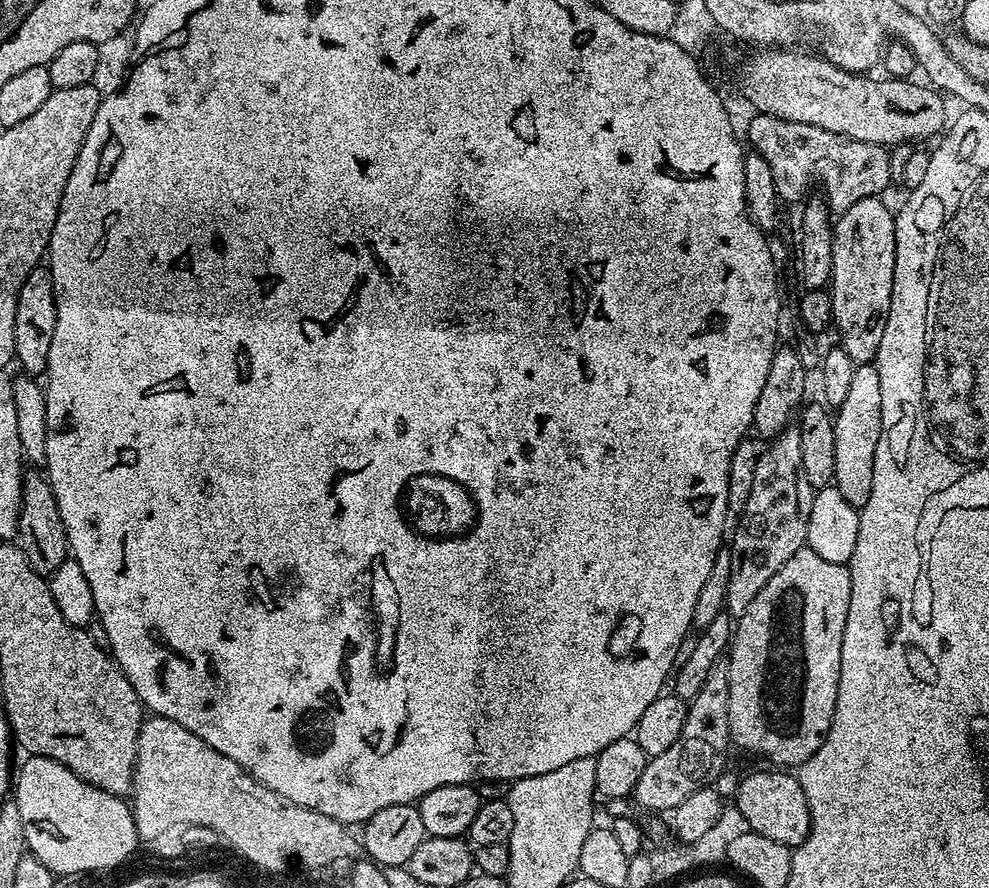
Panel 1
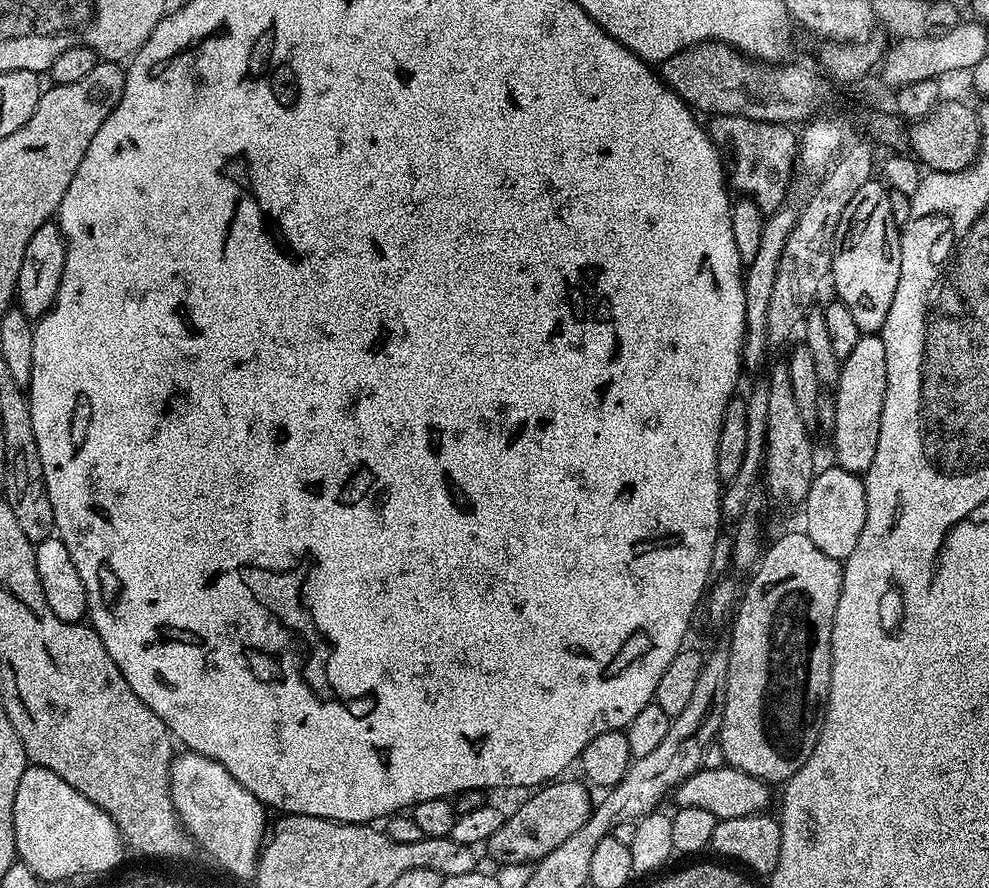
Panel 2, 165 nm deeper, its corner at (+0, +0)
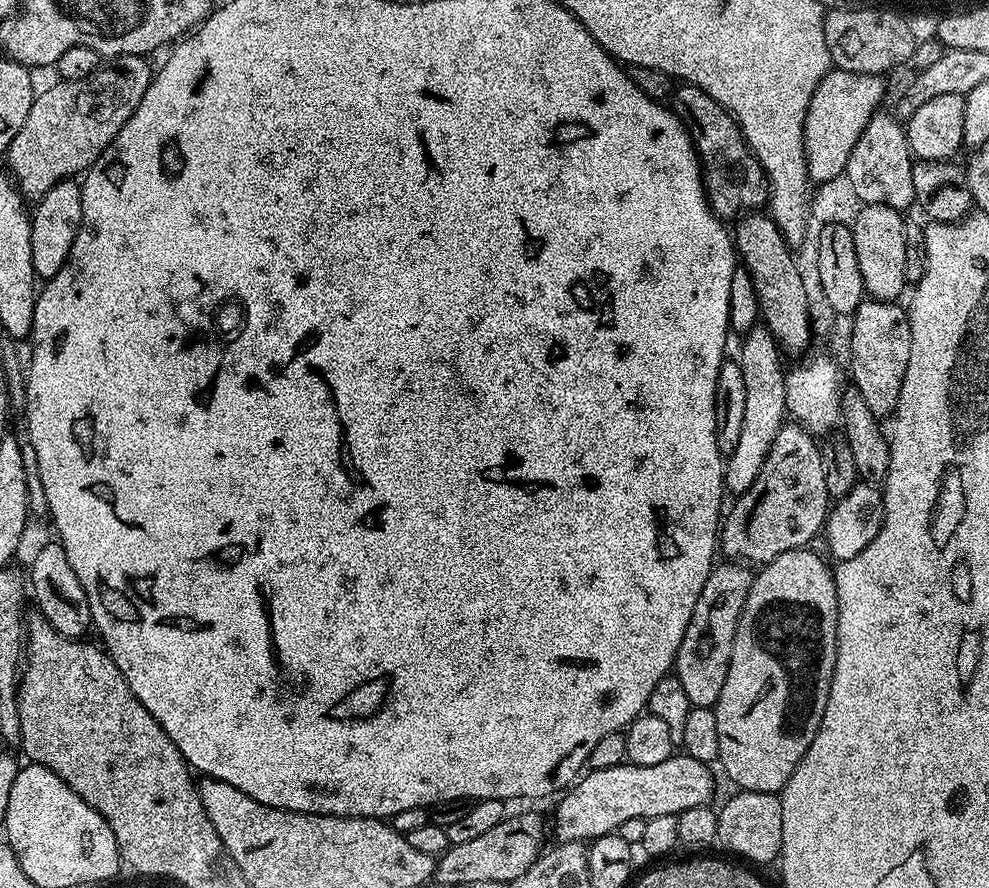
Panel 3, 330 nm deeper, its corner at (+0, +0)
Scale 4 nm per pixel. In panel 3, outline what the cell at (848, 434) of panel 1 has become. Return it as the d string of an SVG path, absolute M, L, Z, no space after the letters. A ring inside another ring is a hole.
M865 298L854 313L852 322L851 383L860 391L866 406L870 406L870 410L877 418L891 417L898 406L902 378L906 378L906 366L910 362L910 326L907 311L899 303L890 300Z

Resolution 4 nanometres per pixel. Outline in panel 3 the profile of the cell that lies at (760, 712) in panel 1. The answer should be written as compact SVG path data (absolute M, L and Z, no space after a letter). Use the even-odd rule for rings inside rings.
M811 547L798 550L786 550L786 554L778 554L768 564L763 565L753 575L752 589L746 598L740 620L737 622L736 637L733 640L733 650L730 654L726 680L717 698L714 711L718 724L718 764L724 767L724 772L737 785L737 789L745 792L775 792L779 793L786 786L786 782L794 774L796 767L802 762L810 742L820 729L822 714L826 710L826 702L832 685L832 675L836 669L836 639L838 638L838 598L836 597L836 578L829 561L823 555L812 552Z

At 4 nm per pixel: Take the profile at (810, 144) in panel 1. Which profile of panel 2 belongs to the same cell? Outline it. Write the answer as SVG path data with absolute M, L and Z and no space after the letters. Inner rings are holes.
M714 116L707 121L706 131L720 151L731 187L735 191L737 188L741 197L753 200L765 214L785 207L788 179L798 164L798 136L789 125L741 116Z

